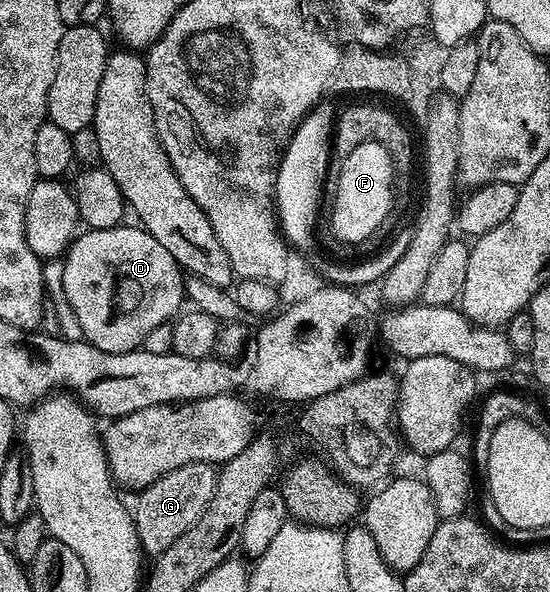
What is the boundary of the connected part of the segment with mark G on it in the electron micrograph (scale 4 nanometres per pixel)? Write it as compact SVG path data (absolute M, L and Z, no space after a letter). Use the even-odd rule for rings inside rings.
M198 462L177 468L176 471L163 475L156 483L139 492L138 503L132 513L134 526L137 529L138 541L143 550L151 556L158 556L175 542L205 511L207 503L214 494L214 485L217 481L216 471L213 466Z

